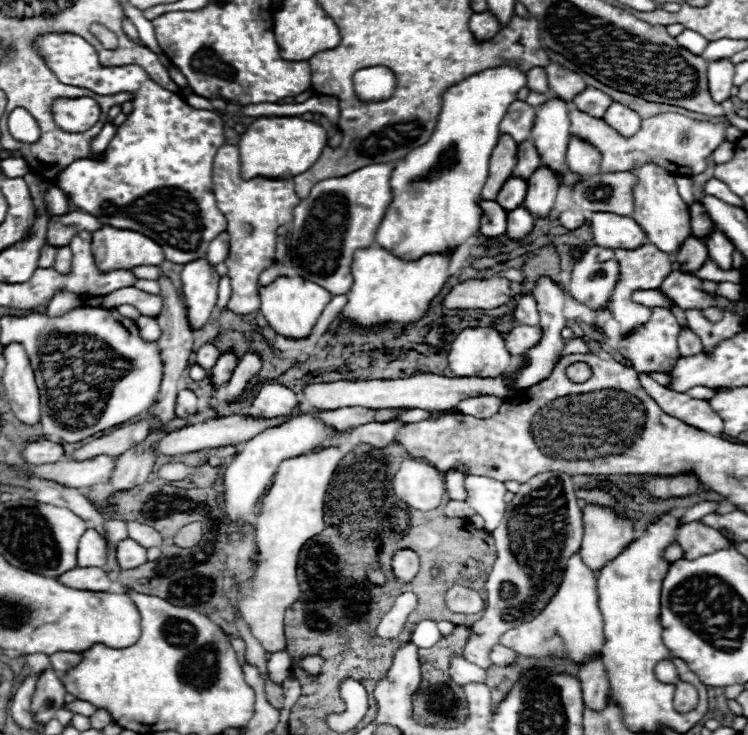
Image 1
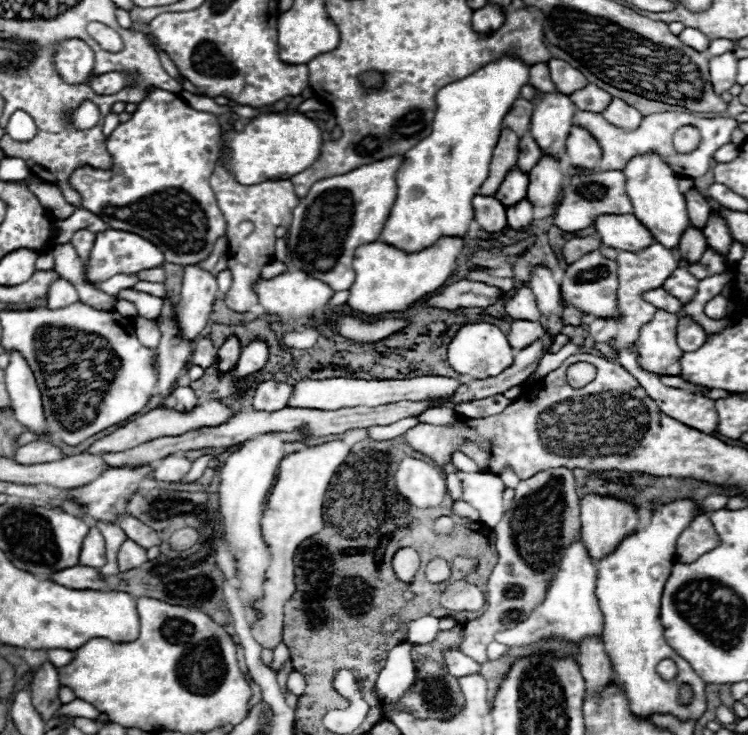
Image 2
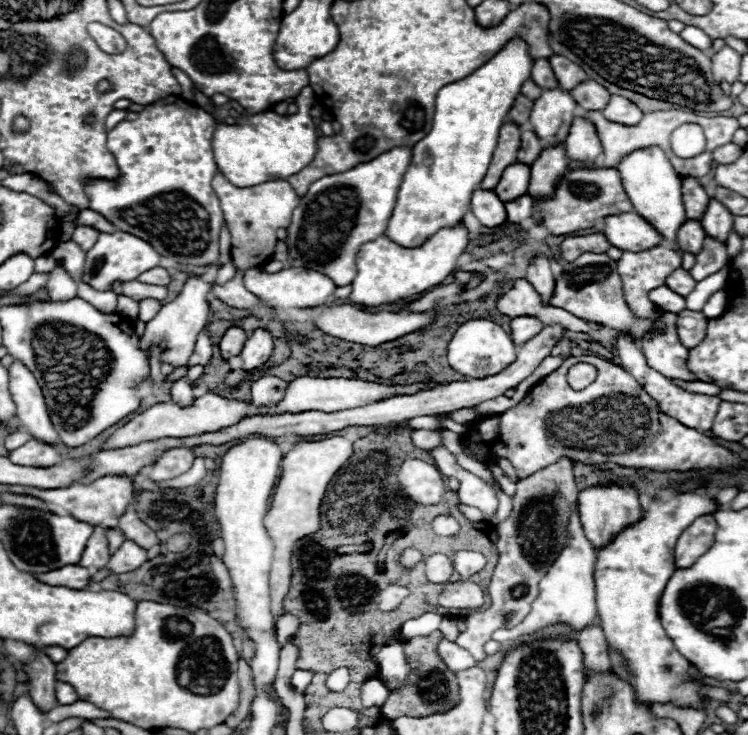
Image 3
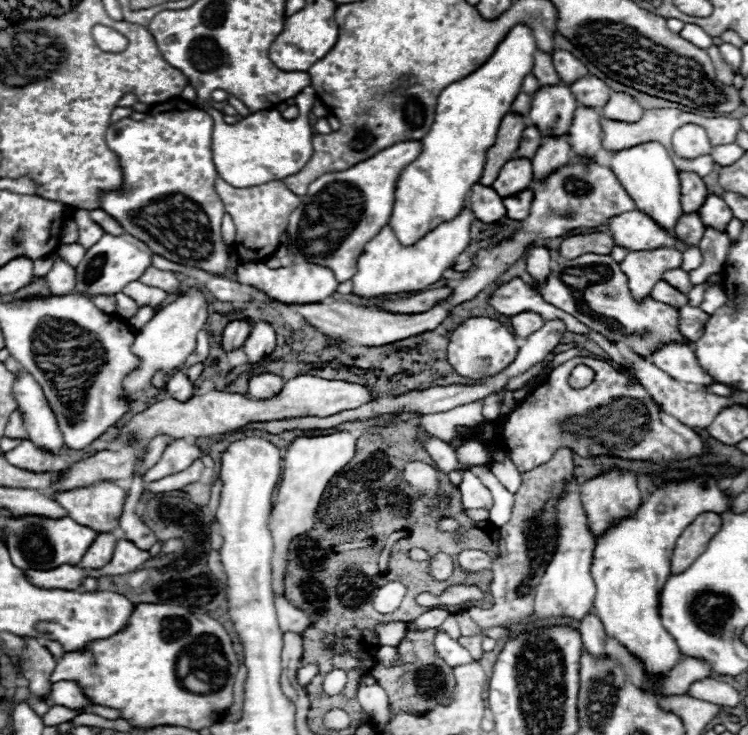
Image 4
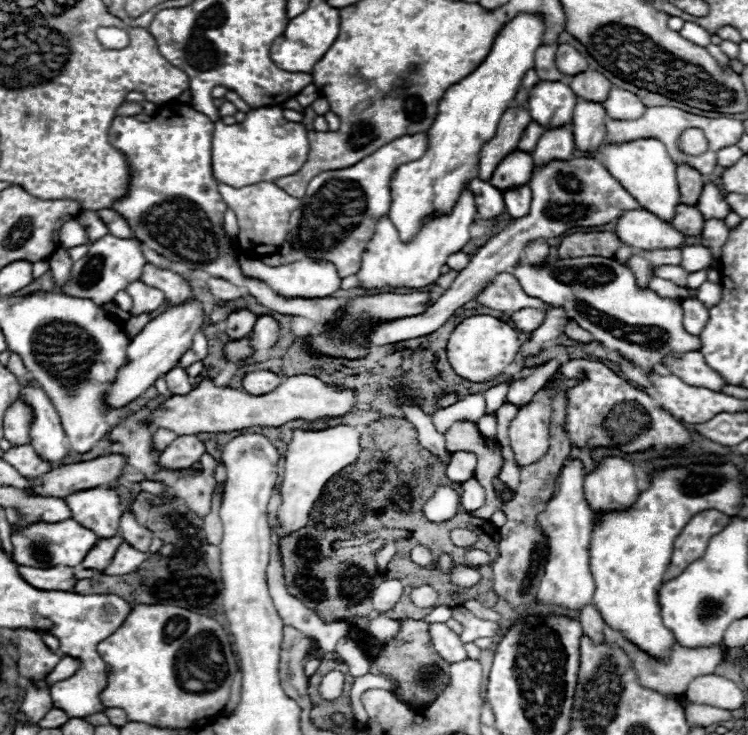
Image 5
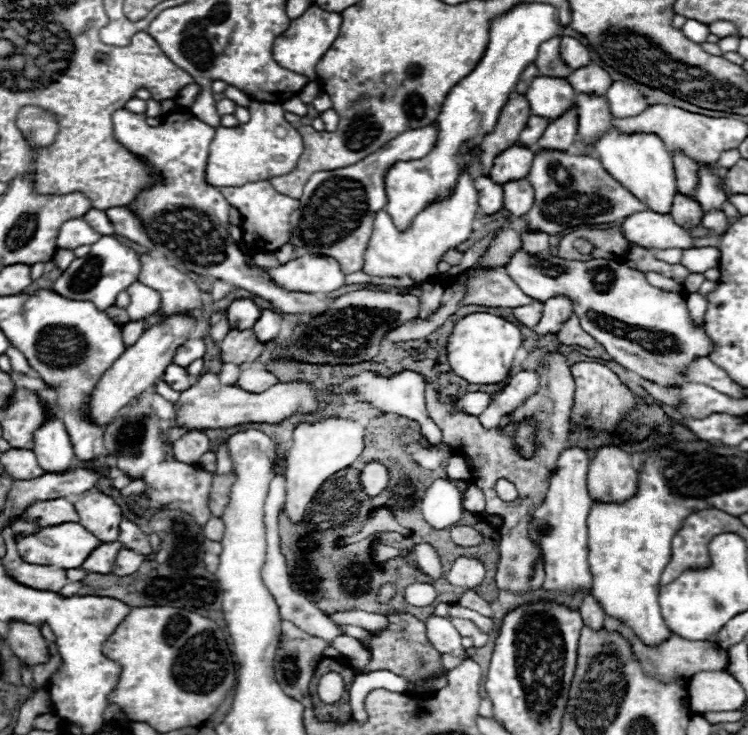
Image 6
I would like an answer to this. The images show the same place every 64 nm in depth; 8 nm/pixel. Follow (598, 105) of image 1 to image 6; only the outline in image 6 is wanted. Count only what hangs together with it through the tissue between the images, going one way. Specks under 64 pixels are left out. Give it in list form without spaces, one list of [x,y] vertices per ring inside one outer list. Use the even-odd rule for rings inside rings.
[[[590,62],[586,68],[572,72],[568,76],[568,82],[574,88],[574,92],[590,92],[594,96],[596,94],[604,96],[606,90],[610,88],[610,84],[612,84],[612,78],[608,76],[608,72],[604,68]]]

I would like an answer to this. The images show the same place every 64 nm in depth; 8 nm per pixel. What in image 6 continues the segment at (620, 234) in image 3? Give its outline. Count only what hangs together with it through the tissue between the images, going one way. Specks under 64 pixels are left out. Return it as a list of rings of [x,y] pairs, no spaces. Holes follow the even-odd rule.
[[[652,210],[630,214],[622,226],[622,234],[632,246],[642,248],[694,248],[690,230],[674,224],[670,214],[656,214]]]

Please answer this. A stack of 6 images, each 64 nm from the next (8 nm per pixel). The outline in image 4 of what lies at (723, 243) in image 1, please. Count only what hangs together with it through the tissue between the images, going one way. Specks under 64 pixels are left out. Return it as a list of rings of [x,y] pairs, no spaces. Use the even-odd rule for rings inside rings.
[[[708,194],[700,208],[700,220],[704,222],[704,226],[712,226],[712,228],[724,232],[728,222],[732,220],[732,212],[730,212],[730,208],[726,208],[726,204],[720,196]]]

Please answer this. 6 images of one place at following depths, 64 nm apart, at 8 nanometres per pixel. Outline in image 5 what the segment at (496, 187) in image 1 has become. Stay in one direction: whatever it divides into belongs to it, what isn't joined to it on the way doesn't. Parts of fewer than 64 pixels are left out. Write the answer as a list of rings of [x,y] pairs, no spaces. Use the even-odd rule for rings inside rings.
[[[512,106],[502,114],[496,136],[490,142],[486,142],[482,146],[482,152],[480,152],[480,164],[478,164],[478,178],[480,180],[490,182],[490,178],[494,174],[494,168],[512,150],[516,150],[516,146],[518,146],[518,142],[522,138],[522,132],[526,130],[526,126],[530,122],[532,122],[532,118],[530,118],[526,108]]]

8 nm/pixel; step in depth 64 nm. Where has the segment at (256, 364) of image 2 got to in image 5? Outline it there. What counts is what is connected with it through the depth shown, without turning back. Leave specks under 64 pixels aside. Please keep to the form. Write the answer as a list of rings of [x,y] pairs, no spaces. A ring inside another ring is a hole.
[[[260,316],[250,332],[250,346],[254,352],[272,348],[278,340],[278,322],[272,316]]]

